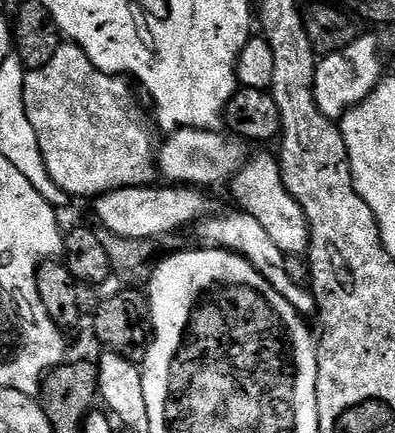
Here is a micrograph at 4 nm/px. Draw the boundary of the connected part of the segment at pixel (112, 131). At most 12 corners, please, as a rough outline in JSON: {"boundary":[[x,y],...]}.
{"boundary":[[63,41],[21,79],[75,199],[155,181],[155,127],[121,77]]}

